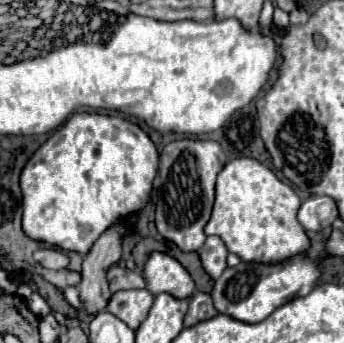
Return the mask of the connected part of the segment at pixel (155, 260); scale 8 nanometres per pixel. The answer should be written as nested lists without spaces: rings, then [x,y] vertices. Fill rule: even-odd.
[[[152,252],[144,264],[146,290],[156,294],[168,292],[176,298],[188,298],[194,292],[194,282],[190,274],[166,252]]]

